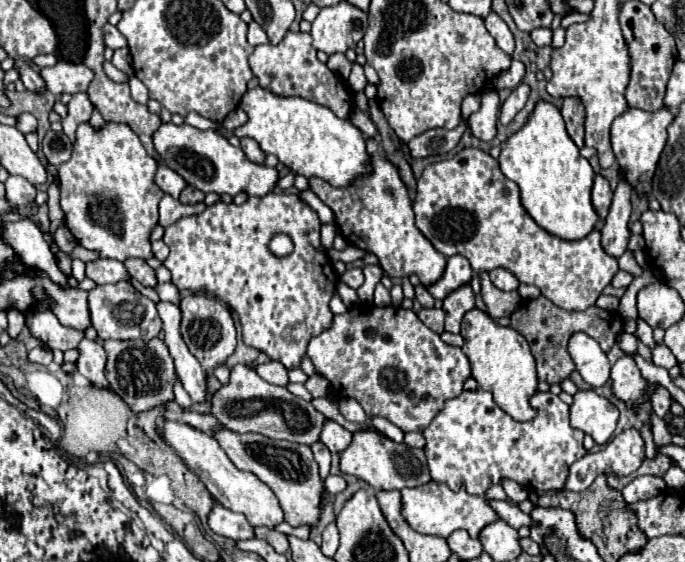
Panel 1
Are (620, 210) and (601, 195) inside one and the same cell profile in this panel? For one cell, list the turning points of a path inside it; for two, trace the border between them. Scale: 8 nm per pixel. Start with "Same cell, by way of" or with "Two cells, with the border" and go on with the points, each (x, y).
Two cells, with the border (601, 222), (603, 222), (605, 220), (605, 217), (608, 215), (613, 200), (613, 192)

